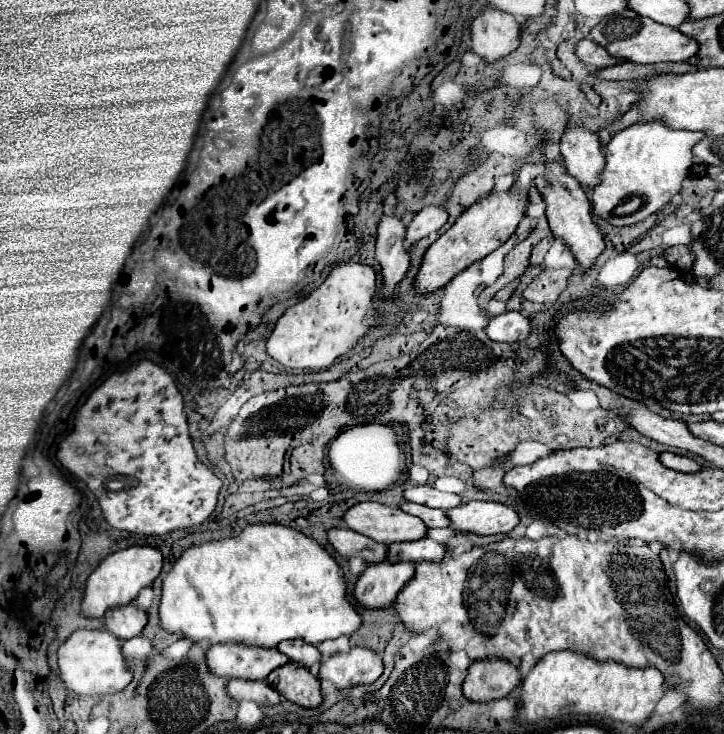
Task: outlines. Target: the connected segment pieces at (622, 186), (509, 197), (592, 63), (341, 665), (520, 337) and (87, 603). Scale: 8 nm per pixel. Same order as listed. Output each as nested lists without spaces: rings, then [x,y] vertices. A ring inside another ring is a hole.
[[[663,120],[631,124],[625,130],[617,132],[607,146],[607,164],[603,170],[603,182],[593,190],[593,208],[601,220],[613,226],[631,226],[647,216],[659,212],[665,204],[671,202],[675,194],[681,192],[683,180],[689,178],[693,166],[693,146],[705,138],[705,132],[689,132],[669,128]],[[629,196],[643,196],[645,204],[631,212],[623,214],[617,210],[629,200]]]
[[[511,186],[501,194],[487,194],[479,198],[471,208],[467,208],[457,218],[457,222],[443,236],[439,236],[429,246],[415,280],[417,292],[427,294],[445,286],[451,278],[469,268],[473,262],[485,258],[501,244],[505,244],[515,234],[519,222],[525,218],[529,204],[531,204],[531,188],[519,188],[519,186]]]
[[[585,38],[585,40],[581,40],[581,42],[577,44],[577,56],[579,56],[579,60],[581,60],[585,66],[595,68],[595,70],[611,68],[611,66],[617,66],[617,64],[625,62],[625,60],[621,60],[621,58],[609,56],[609,52],[607,52],[603,46],[599,46],[597,42],[593,42],[593,40],[589,40],[589,38]]]
[[[353,646],[345,654],[333,654],[321,664],[319,678],[331,680],[337,688],[373,684],[383,674],[383,660],[369,648]]]
[[[507,310],[507,312],[491,318],[485,332],[495,342],[507,342],[507,344],[523,342],[531,334],[531,322],[523,314]]]
[[[131,546],[127,550],[119,550],[111,556],[107,556],[87,578],[83,614],[91,616],[91,618],[103,618],[103,614],[109,608],[115,608],[117,604],[133,602],[141,588],[153,584],[153,580],[161,572],[161,568],[163,568],[163,554],[151,546]]]

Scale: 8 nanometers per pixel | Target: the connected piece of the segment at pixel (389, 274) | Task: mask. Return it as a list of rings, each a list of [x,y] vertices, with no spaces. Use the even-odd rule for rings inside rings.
[[[395,210],[383,214],[381,218],[375,258],[381,264],[381,274],[385,280],[381,294],[383,298],[387,298],[391,296],[397,282],[405,276],[411,264],[409,248],[405,244],[405,224],[401,220],[401,214],[397,214]]]

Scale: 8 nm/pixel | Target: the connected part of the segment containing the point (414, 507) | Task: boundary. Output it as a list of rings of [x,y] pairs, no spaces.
[[[401,504],[403,512],[409,512],[409,514],[415,514],[417,518],[421,518],[429,528],[437,528],[437,526],[449,526],[449,518],[447,518],[447,512],[441,510],[441,508],[427,508],[423,504]]]

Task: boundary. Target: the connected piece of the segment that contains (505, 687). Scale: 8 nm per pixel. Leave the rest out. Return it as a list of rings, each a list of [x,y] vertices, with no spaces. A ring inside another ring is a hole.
[[[485,658],[471,664],[463,694],[473,702],[501,700],[521,684],[521,672],[503,658]]]

